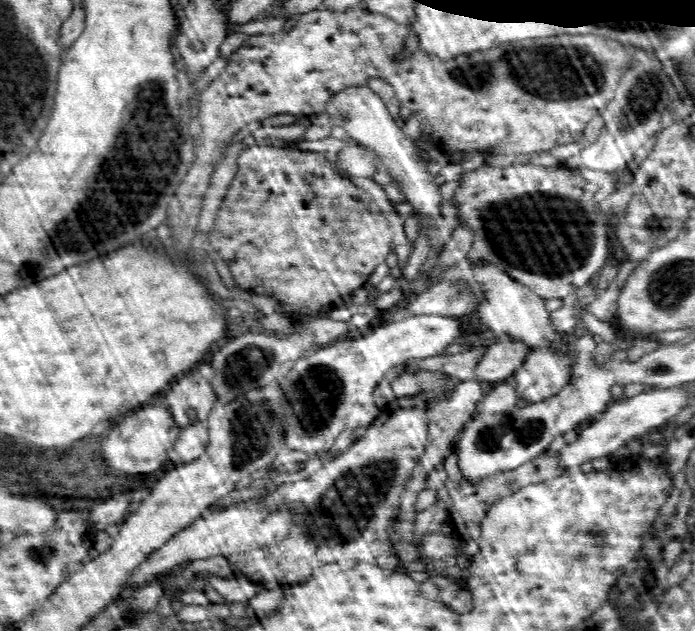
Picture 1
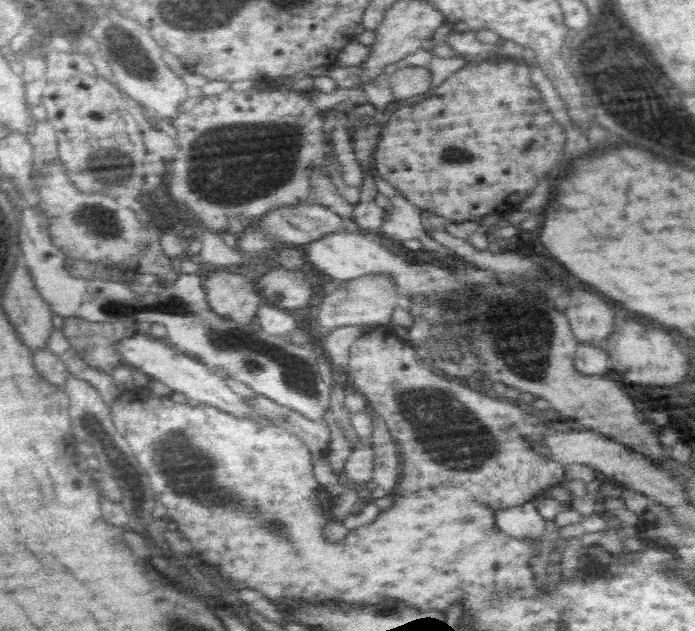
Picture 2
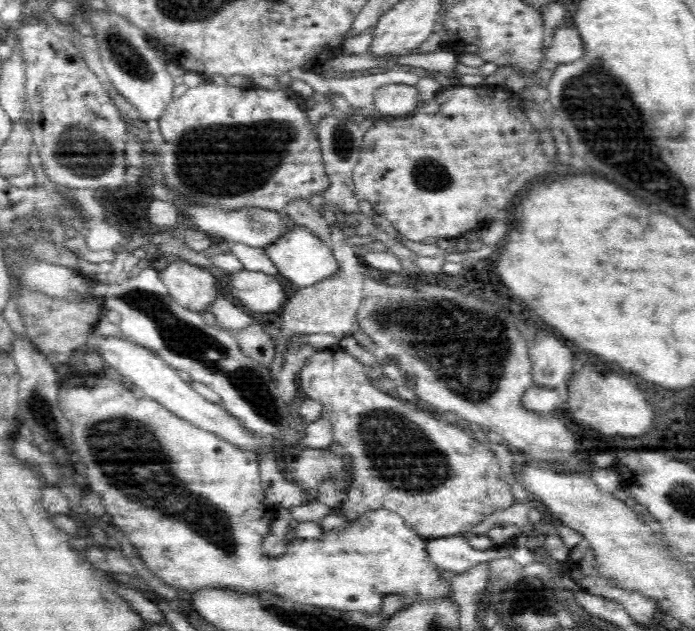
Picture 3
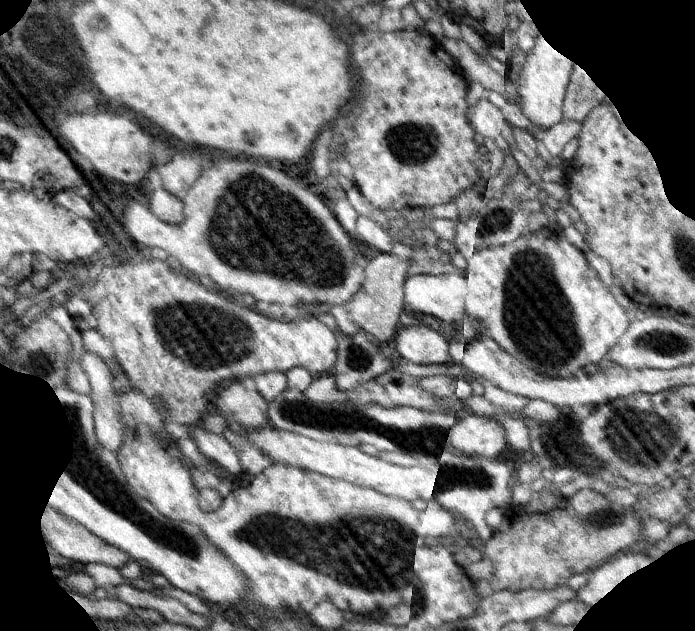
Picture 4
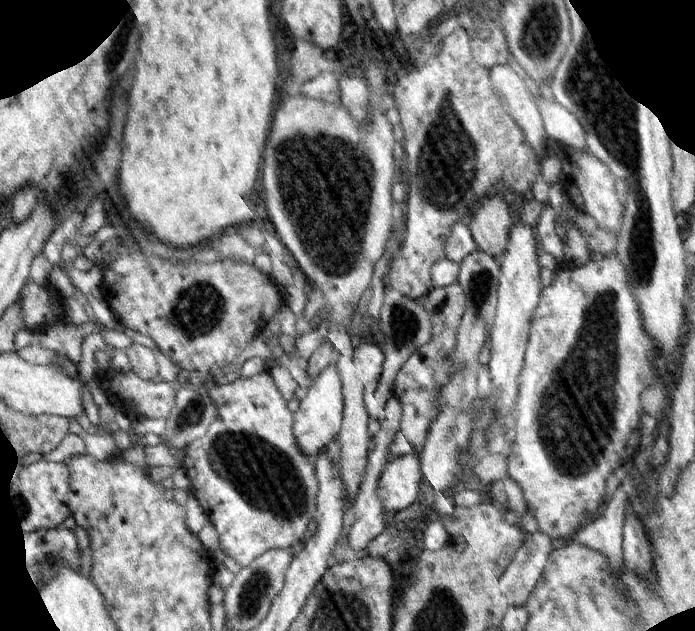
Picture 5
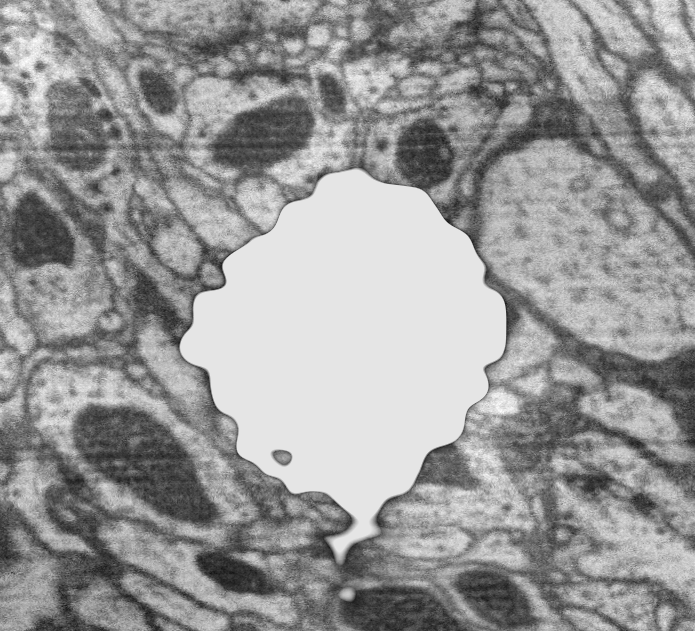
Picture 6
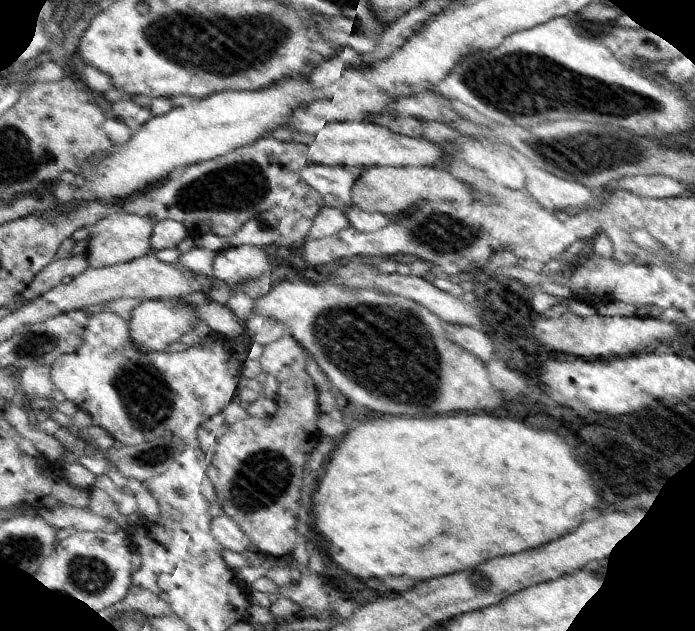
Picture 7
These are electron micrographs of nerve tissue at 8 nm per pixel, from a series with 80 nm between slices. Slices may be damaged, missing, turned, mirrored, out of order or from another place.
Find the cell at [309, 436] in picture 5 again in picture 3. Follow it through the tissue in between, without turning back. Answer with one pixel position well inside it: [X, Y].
[303, 259]

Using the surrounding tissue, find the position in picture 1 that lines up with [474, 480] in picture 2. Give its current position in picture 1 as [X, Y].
[315, 560]

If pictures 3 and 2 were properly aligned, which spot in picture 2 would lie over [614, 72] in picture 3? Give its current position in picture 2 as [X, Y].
[627, 30]

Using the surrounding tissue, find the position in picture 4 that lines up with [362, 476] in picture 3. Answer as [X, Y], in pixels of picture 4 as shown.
[214, 386]

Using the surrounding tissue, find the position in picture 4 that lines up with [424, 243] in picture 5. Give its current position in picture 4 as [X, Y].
[280, 341]

